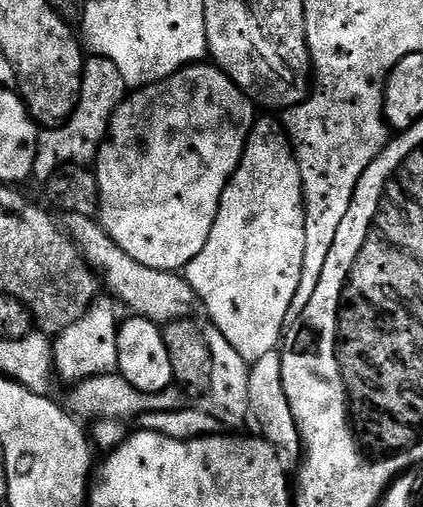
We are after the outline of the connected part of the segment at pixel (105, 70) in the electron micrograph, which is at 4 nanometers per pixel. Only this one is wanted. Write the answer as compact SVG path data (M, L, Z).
M87 57L82 67L82 91L73 114L61 126L46 128L39 133L33 177L45 180L62 166L93 163L97 159L99 148L108 137L112 116L127 94L126 81L124 76L120 76L116 64L112 64L107 58Z

